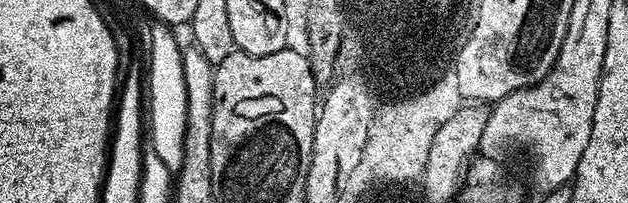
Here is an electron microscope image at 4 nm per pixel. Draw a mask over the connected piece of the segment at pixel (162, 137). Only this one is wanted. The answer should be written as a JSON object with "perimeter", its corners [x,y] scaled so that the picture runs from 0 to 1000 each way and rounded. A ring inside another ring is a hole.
{"perimeter":[[[253,103],[242,113],[237,158],[237,305],[231,315],[231,443],[234,458],[234,611],[237,626],[237,704],[255,764],[256,798],[268,818],[274,857],[282,857],[290,828],[293,778],[293,670],[296,665],[298,591],[298,433],[295,424],[295,365],[291,345],[291,236],[285,227],[274,148],[268,118]]]}

